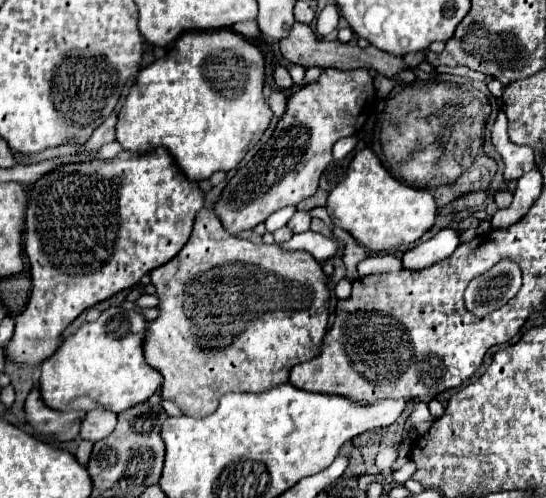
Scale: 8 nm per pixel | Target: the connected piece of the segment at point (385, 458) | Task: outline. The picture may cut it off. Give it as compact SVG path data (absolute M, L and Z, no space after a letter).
M387 446L377 454L375 464L378 467L392 466L395 464L395 462L397 462L397 457L397 448L391 448L391 446Z

